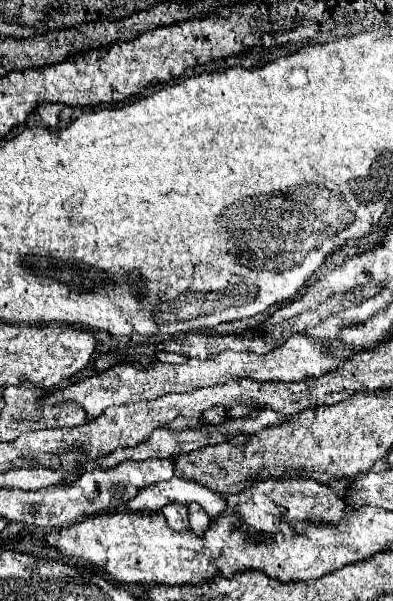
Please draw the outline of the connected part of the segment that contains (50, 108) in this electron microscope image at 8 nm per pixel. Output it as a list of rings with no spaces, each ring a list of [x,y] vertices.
[[[41,104],[37,108],[37,112],[49,128],[53,128],[53,130],[57,128],[57,122],[59,122],[59,106],[57,104]]]

